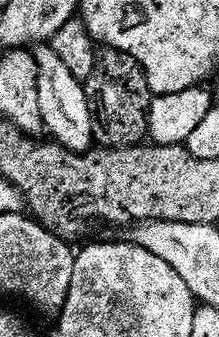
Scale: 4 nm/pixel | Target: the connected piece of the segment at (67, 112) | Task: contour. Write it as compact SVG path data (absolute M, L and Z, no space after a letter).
M39 44L34 51L39 73L40 109L47 130L57 142L80 154L93 148L94 129L98 127L91 96L81 80L72 75L53 46Z

